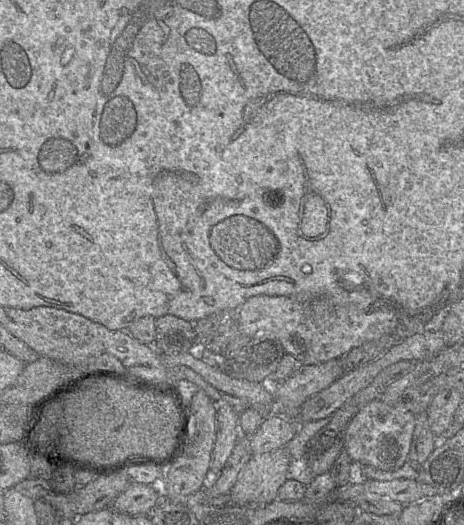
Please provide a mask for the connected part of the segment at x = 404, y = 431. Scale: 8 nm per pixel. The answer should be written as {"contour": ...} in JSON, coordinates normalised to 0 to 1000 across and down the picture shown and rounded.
{"contour":[[[819,760],[804,762],[754,802],[741,855],[767,884],[795,886],[828,897],[856,895],[879,878],[894,810],[894,789],[838,773]]]}

